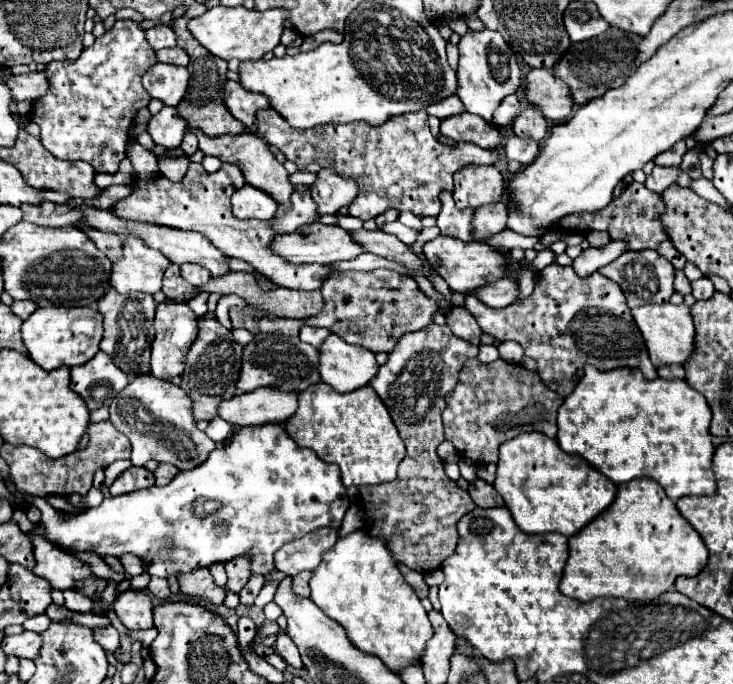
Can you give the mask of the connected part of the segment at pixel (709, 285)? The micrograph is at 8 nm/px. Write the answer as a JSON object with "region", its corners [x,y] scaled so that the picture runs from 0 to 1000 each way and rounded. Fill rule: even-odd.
{"region":[[[962,404],[954,406],[954,409],[948,409],[948,412],[943,412],[943,421],[945,421],[948,439],[965,439],[965,436],[970,436],[973,427],[975,427],[973,412],[970,412],[967,406],[962,406]]]}

